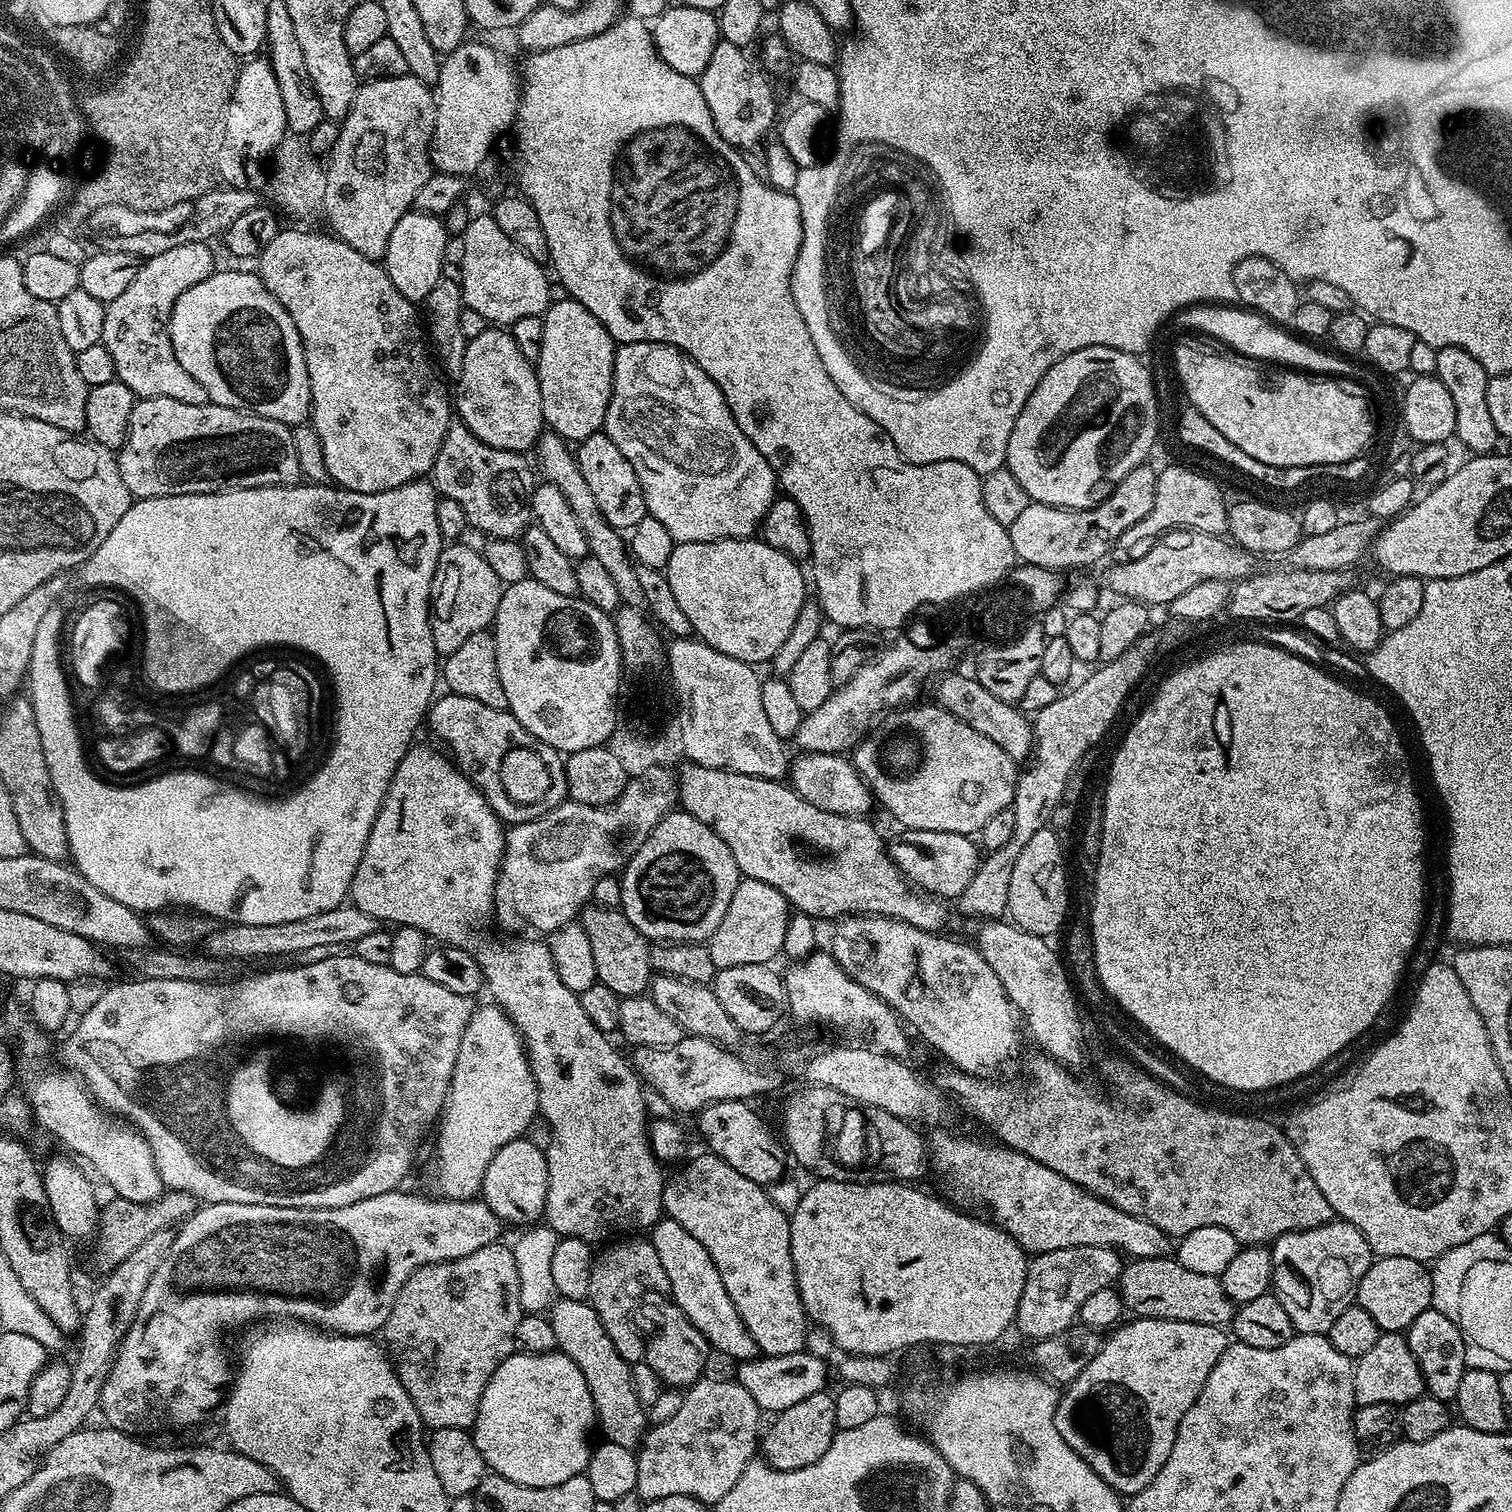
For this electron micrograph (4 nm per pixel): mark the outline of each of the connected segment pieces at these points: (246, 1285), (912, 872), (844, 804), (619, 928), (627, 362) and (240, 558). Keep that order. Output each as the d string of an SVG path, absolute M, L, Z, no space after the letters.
M397 1190L386 1194L374 1194L374 1198L362 1198L362 1202L350 1202L350 1206L337 1208L291 1208L290 1206L262 1206L261 1204L204 1204L179 1225L176 1237L169 1252L163 1258L161 1265L154 1270L149 1285L142 1296L141 1306L137 1311L128 1332L121 1339L116 1351L116 1359L105 1380L102 1397L103 1411L112 1412L111 1427L119 1432L127 1432L137 1438L147 1437L147 1432L168 1432L171 1428L192 1428L200 1424L208 1416L211 1408L219 1409L222 1404L222 1394L229 1391L234 1380L233 1365L228 1365L228 1356L220 1349L216 1341L216 1331L227 1324L248 1324L251 1320L272 1320L277 1316L280 1322L299 1322L311 1324L317 1330L342 1336L367 1336L379 1333L384 1327L386 1318L390 1318L390 1310L394 1306L394 1298L402 1290L406 1278L427 1264L444 1264L448 1260L464 1258L482 1246L495 1244L501 1239L502 1221L483 1199L446 1200L435 1198L430 1200L424 1196L415 1196L412 1192Z
M904 830L896 841L887 845L888 857L897 870L911 882L919 891L937 898L958 898L969 885L974 874L979 870L982 859L981 849L972 836L963 836L953 832L939 832L938 830Z
M806 752L797 755L790 764L790 786L810 806L830 814L867 817L874 808L874 797L868 783L847 755L835 752Z
M588 906L580 912L578 923L584 928L586 938L590 940L597 981L610 986L610 990L614 990L614 994L621 998L647 993L648 985L654 975L652 963L648 957L650 944L644 939L644 935L627 920L623 911Z
M651 340L650 342L634 342L633 344L621 344L616 349L614 358L614 382L612 383L612 397L610 406L606 410L603 431L626 454L630 466L634 466L634 474L638 474L638 482L642 486L642 494L646 498L648 515L658 518L666 530L670 530L673 541L676 544L686 542L710 542L711 540L746 540L755 537L760 530L760 524L764 521L766 510L775 502L778 495L778 485L776 483L776 471L758 454L754 442L742 434L738 422L734 422L734 414L730 414L730 406L726 406L726 398L722 390L702 370L685 352L679 352L674 346L669 344L659 344Z
M421 478L378 494L351 492L331 483L301 482L285 484L283 488L235 488L210 494L163 496L136 500L128 507L118 526L110 530L106 542L102 542L102 546L98 546L98 550L94 550L92 557L83 564L88 567L88 580L112 580L112 584L124 584L124 588L132 588L132 592L144 600L144 612L148 612L148 669L156 684L164 684L164 688L192 688L192 684L212 680L212 676L216 676L216 672L220 672L220 668L224 668L236 652L244 652L244 648L252 651L252 644L264 644L264 640L288 640L288 644L297 642L312 648L312 653L316 655L325 655L324 660L328 660L328 668L332 668L337 688L340 688L340 714L344 728L336 752L332 752L332 760L328 760L328 768L324 768L324 772L320 772L320 776L316 776L316 780L312 780L300 796L292 796L288 804L260 804L257 800L248 800L248 796L240 796L238 792L216 788L212 780L203 780L201 776L168 776L168 780L156 780L156 784L148 784L148 788L136 788L136 792L112 792L109 788L100 788L100 784L84 772L84 764L80 764L80 744L76 744L76 732L72 732L68 696L64 696L64 680L60 680L60 668L56 668L56 624L60 624L60 616L56 616L56 612L42 614L38 634L34 638L34 654L28 667L26 688L32 691L30 699L34 718L38 722L38 735L42 738L42 754L46 754L52 785L65 812L69 853L72 860L76 859L76 871L94 882L102 894L110 894L114 902L122 902L122 906L130 906L135 912L155 914L169 906L179 906L213 921L230 924L298 922L302 918L310 918L310 914L322 914L341 907L349 899L354 870L358 862L362 862L374 818L394 778L394 770L398 770L398 762L402 762L412 747L412 735L425 723L434 699L432 691L436 684L438 688L438 653L432 637L430 601L434 591L434 570L440 549L445 547L446 541L440 537L438 518L434 514L437 499L436 485L431 479Z

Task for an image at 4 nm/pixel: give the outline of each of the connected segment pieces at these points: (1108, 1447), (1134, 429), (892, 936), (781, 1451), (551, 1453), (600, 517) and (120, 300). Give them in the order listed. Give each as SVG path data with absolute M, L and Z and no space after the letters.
M1147 1318L1129 1319L1112 1334L1109 1340L1107 1337L1101 1343L1098 1354L1094 1354L1086 1370L1063 1389L1056 1406L1056 1425L1062 1438L1066 1438L1069 1446L1091 1466L1098 1478L1106 1481L1118 1494L1131 1494L1141 1492L1158 1470L1162 1470L1166 1458L1170 1458L1170 1446L1174 1446L1186 1410L1194 1406L1202 1386L1206 1386L1206 1378L1210 1378L1210 1370L1214 1370L1214 1362L1218 1362L1230 1340L1224 1328Z
M1086 346L1082 350L1074 350L1070 354L1062 356L1058 362L1050 366L1042 374L1042 382L1030 389L1026 398L1026 406L1022 406L1022 414L1018 414L1018 422L1014 422L1014 430L1010 430L1010 442L1006 450L1006 467L1014 478L1018 478L1018 486L1026 490L1029 501L1045 504L1046 506L1058 506L1059 508L1093 508L1103 502L1108 495L1116 489L1116 484L1130 474L1140 464L1149 459L1152 447L1156 444L1156 427L1160 424L1160 412L1156 409L1158 399L1153 377L1147 363L1143 364L1139 355L1114 350L1106 346Z
M846 916L836 926L831 947L846 974L886 1001L909 1029L916 1028L917 1034L934 1051L941 1052L948 1059L945 1061L951 1067L961 1068L971 1076L988 1078L1015 1058L1020 1048L1020 1032L1022 1036L1018 1013L1009 1002L1002 982L998 982L998 974L990 970L990 962L982 958L975 943L963 944L945 934L918 930L900 920L878 916Z
M825 1390L818 1394L810 1394L810 1398L806 1398L803 1402L797 1402L794 1406L775 1413L773 1420L776 1421L769 1428L767 1425L762 1436L764 1463L770 1468L802 1470L824 1457L838 1431L834 1418L835 1401L835 1395Z
M559 1350L546 1354L513 1351L500 1363L498 1370L494 1370L490 1382L486 1382L480 1412L470 1431L485 1465L495 1475L510 1478L510 1482L518 1482L522 1486L545 1488L558 1486L587 1469L594 1447L593 1441L588 1439L592 1436L592 1428L594 1432L596 1427L596 1411L590 1386L586 1386L582 1370L578 1370L578 1366L566 1353Z
M544 434L536 441L534 455L536 455L535 463L538 465L539 475L541 472L544 475L541 477L547 483L558 486L558 490L562 490L566 502L570 502L570 510L574 510L578 522L582 522L582 530L586 530L589 553L594 558L598 558L598 562L602 562L603 568L609 572L610 578L614 581L614 586L618 586L621 605L643 609L644 599L642 590L638 586L637 565L629 553L625 537L614 526L610 526L602 510L598 510L598 502L594 502L594 493L590 491L586 478L582 478L582 470L578 466L573 449L560 436Z
M202 240L186 242L182 246L174 246L174 250L166 250L163 254L147 257L137 267L134 282L126 286L125 292L118 294L118 298L107 301L104 309L106 322L102 326L102 342L106 350L110 350L110 358L114 358L116 379L130 386L130 390L138 398L149 396L150 398L174 398L178 402L191 404L209 403L206 390L202 390L202 385L182 367L182 362L178 362L168 333L168 323L172 317L174 302L178 302L180 295L190 290L190 286L198 286L198 282L210 278L213 272L217 271L218 264L208 247L209 245Z

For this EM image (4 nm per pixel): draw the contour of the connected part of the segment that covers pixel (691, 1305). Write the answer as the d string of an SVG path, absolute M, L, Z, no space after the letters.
M661 1218L650 1229L650 1241L669 1278L670 1299L708 1339L709 1345L724 1356L733 1356L736 1362L754 1360L761 1355L754 1338L750 1338L750 1330L746 1330L746 1322L742 1322L734 1302L730 1302L730 1294L726 1294L726 1286L722 1286L722 1274L718 1274L718 1266L714 1266L710 1254L706 1254L706 1246L702 1246L690 1230L682 1230L678 1222L667 1218Z

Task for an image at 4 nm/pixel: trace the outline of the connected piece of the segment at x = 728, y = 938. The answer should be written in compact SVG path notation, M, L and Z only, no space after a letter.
M741 879L738 890L734 890L734 898L730 898L730 906L726 906L722 922L718 922L718 930L714 930L712 937L706 941L710 958L714 958L714 966L719 970L730 966L772 964L775 956L783 953L789 919L788 899L774 890L774 886Z

